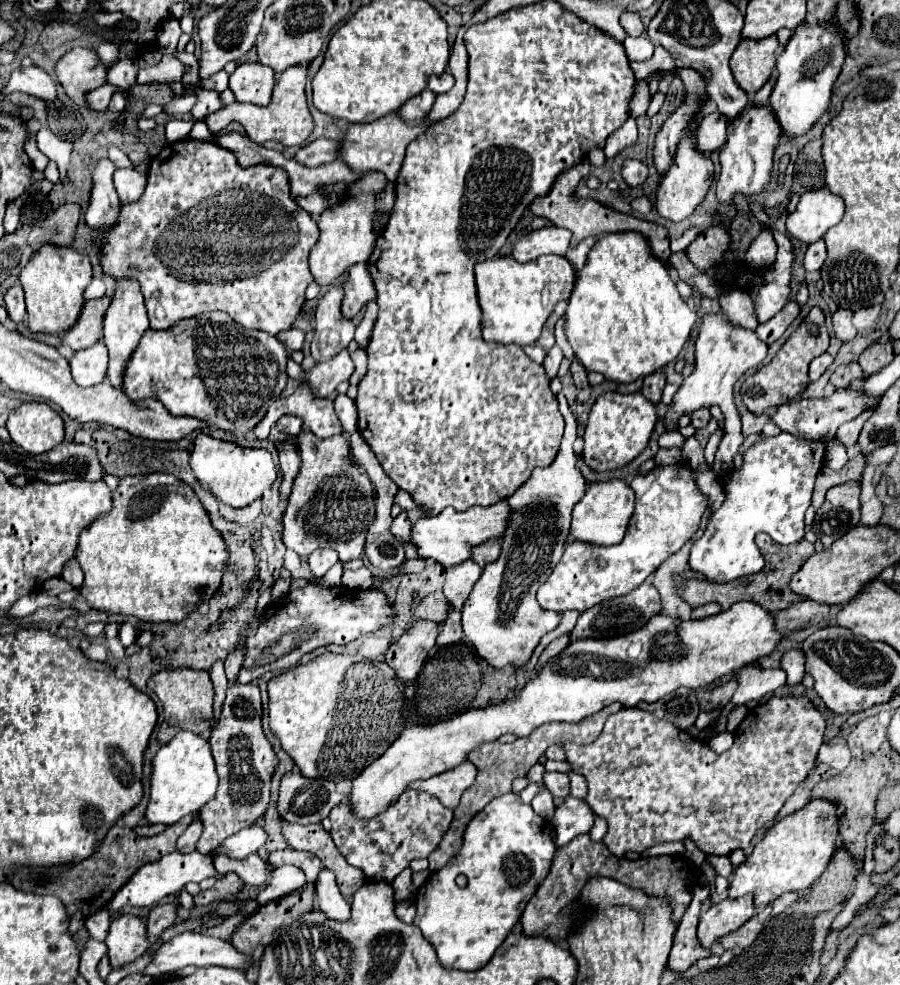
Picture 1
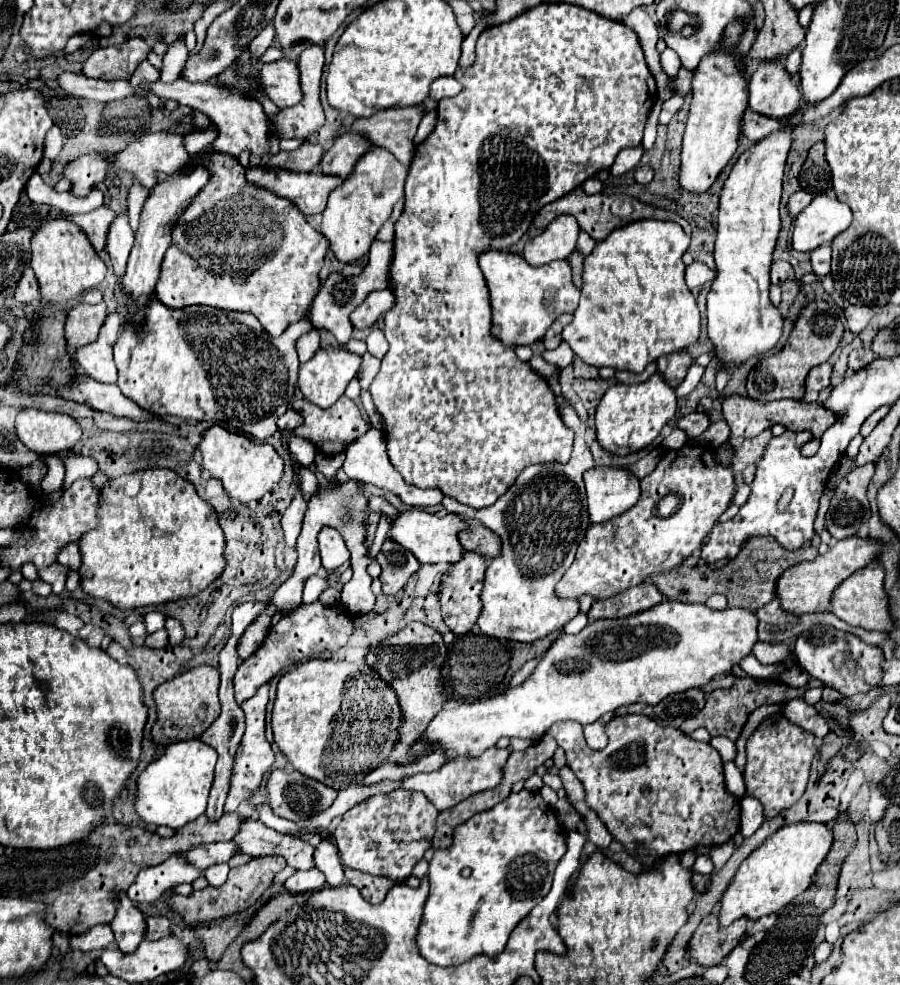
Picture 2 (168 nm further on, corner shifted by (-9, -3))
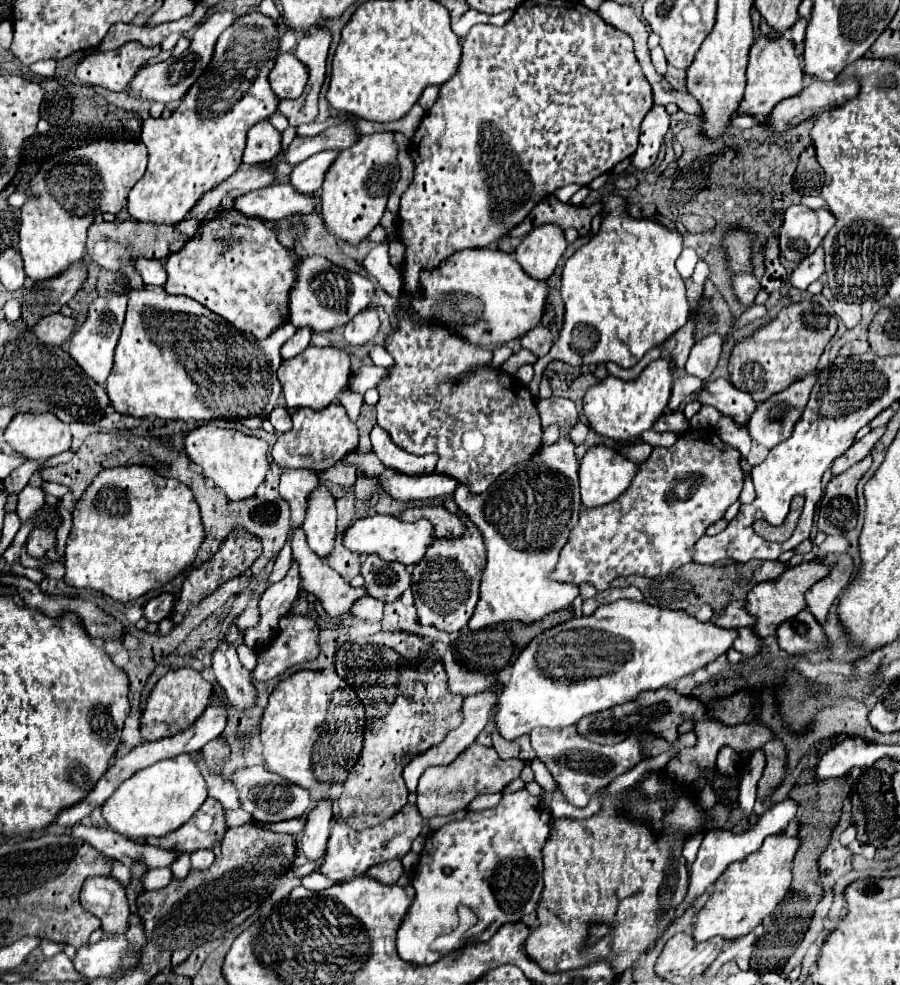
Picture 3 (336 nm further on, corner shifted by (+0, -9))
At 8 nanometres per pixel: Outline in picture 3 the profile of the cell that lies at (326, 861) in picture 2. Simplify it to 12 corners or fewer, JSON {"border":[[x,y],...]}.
{"border":[[319,801],[303,831],[309,861],[325,857],[333,811]]}

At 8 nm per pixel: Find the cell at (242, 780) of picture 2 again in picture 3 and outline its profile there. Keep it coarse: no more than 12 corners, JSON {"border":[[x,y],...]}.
{"border":[[219,643],[213,671],[237,711],[257,705],[251,673],[235,645]]}

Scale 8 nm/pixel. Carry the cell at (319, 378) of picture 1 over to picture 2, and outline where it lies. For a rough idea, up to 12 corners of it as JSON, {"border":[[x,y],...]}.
{"border":[[344,347],[318,349],[300,365],[298,389],[334,405],[362,357]]}

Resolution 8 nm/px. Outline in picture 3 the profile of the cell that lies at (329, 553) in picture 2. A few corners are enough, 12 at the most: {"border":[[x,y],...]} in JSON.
{"border":[[321,483],[309,497],[303,531],[327,559],[335,547],[335,499]]}

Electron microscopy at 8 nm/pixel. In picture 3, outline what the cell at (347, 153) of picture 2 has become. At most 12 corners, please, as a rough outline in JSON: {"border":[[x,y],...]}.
{"border":[[321,151],[291,173],[291,185],[317,193],[339,151]]}

